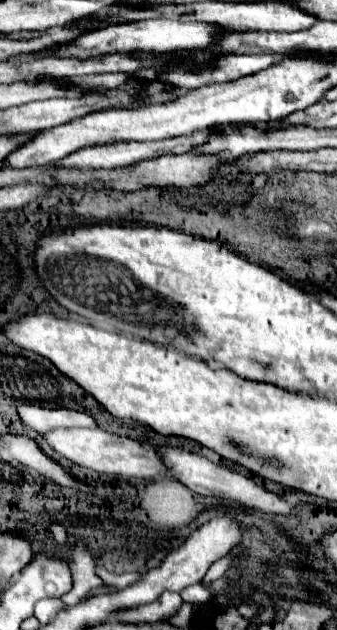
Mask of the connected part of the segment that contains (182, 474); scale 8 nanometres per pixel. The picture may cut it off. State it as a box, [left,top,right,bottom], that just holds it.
[152,444,294,514]

